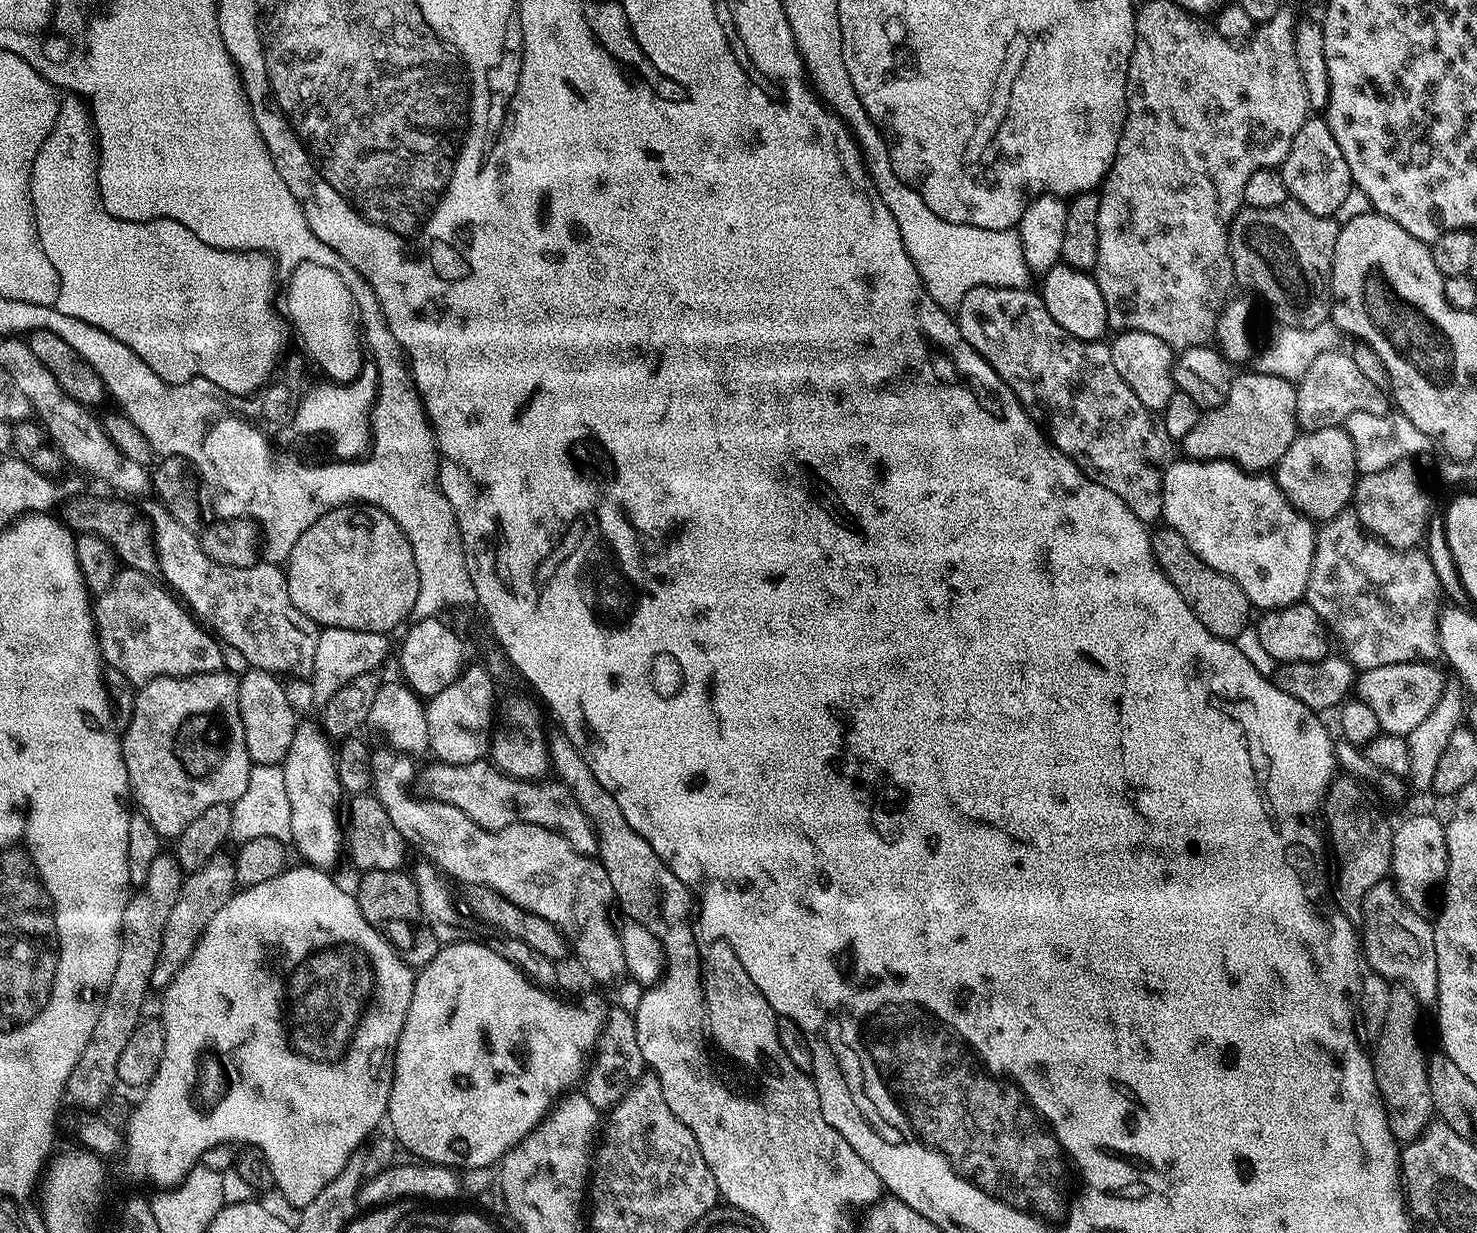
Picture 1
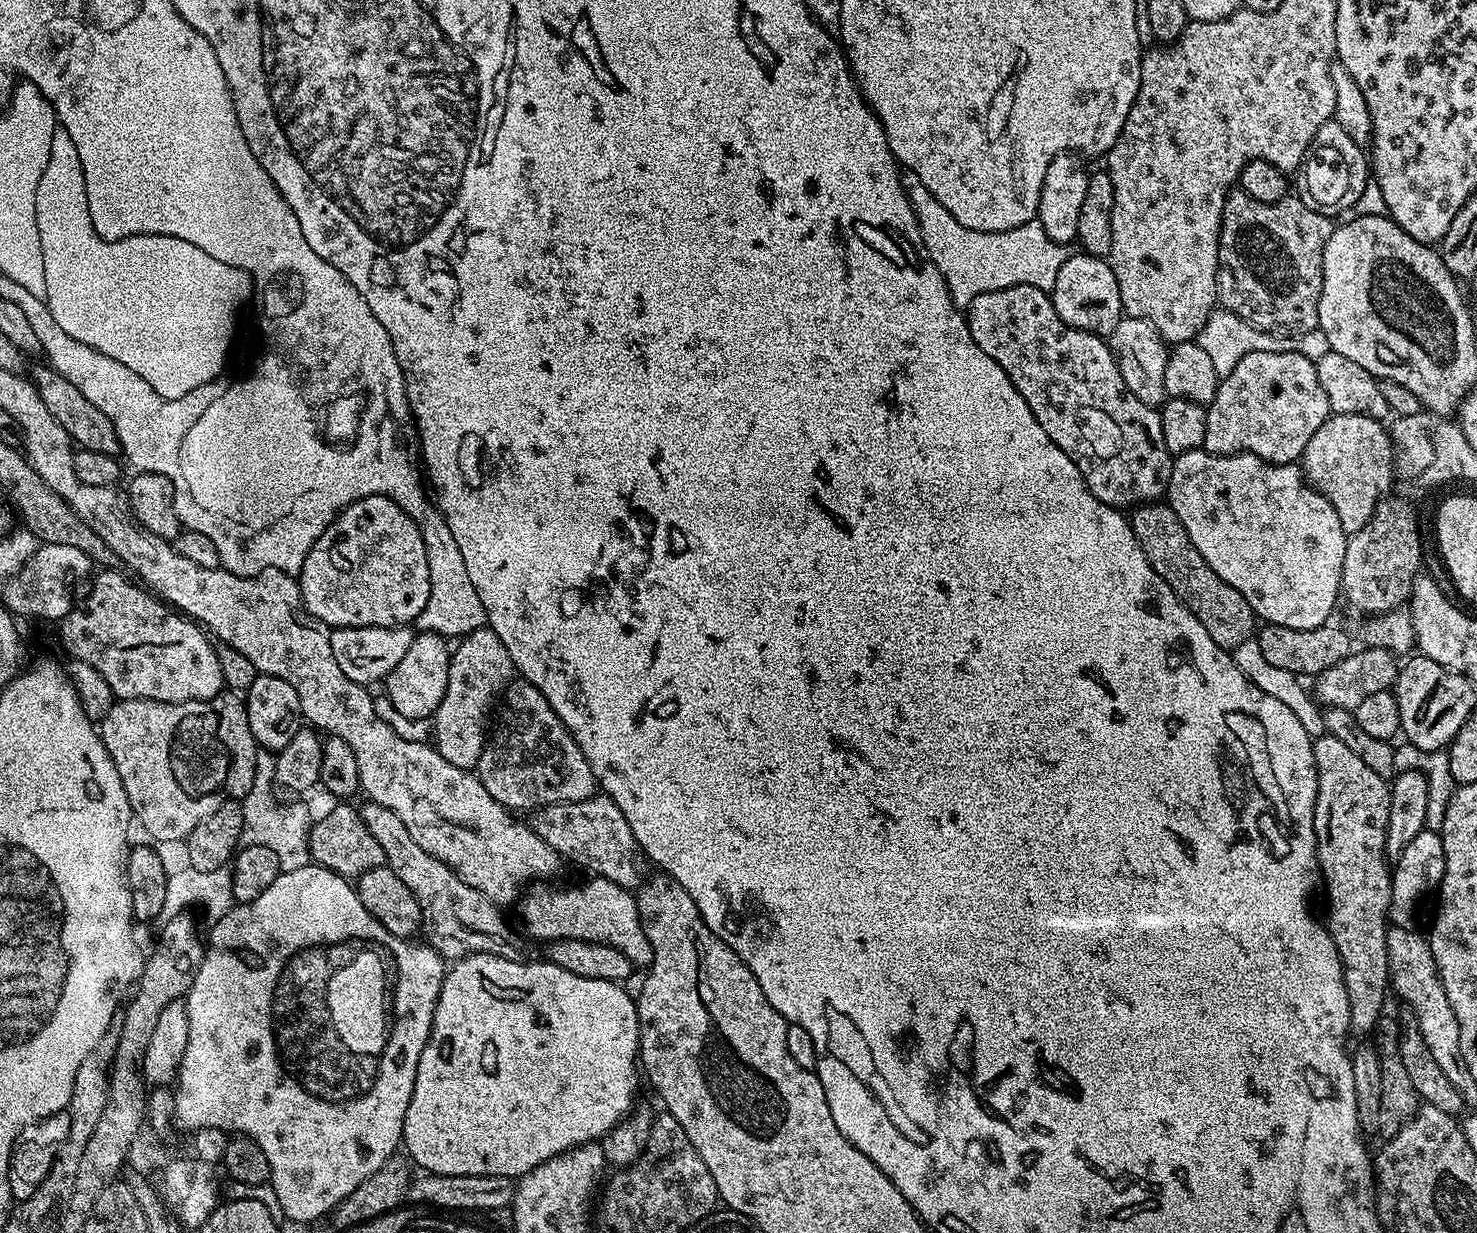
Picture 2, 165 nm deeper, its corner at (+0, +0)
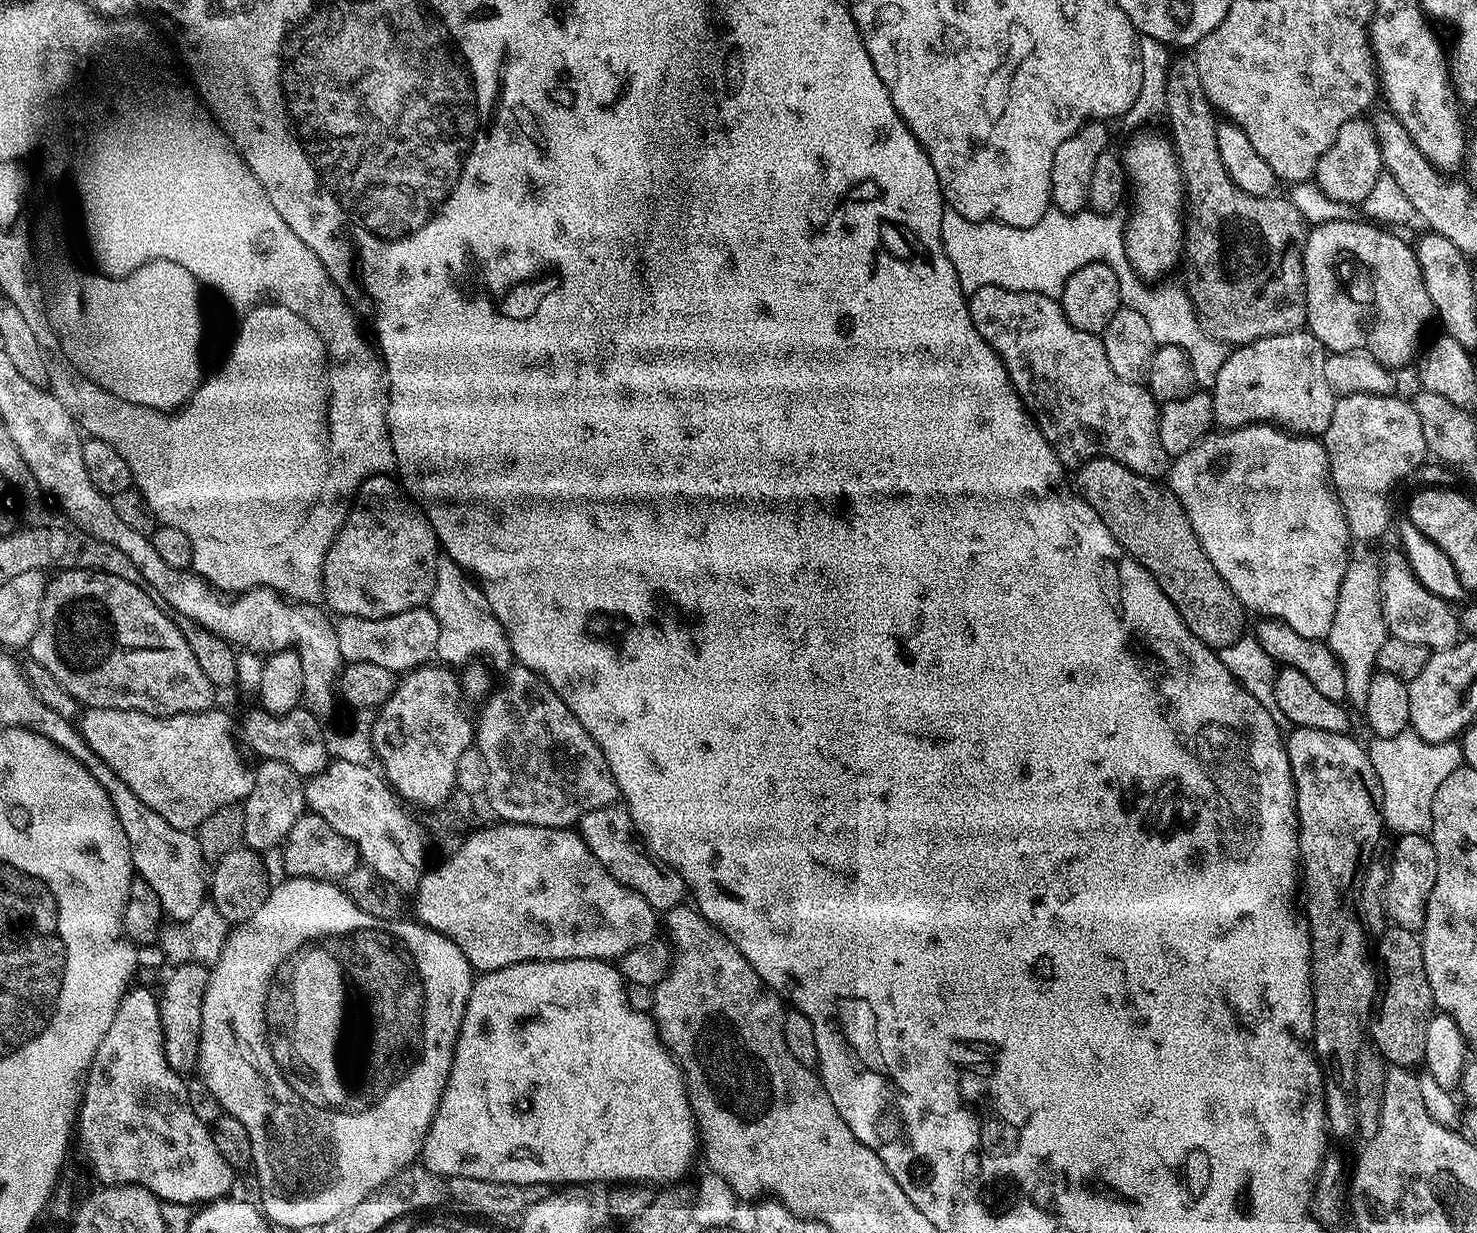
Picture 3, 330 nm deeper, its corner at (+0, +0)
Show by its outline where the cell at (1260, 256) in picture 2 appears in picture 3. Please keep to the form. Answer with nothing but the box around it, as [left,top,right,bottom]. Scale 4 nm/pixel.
[1167,54,1308,346]

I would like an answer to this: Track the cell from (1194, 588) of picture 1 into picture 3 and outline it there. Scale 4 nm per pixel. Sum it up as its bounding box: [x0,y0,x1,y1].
[1074,455,1246,650]

